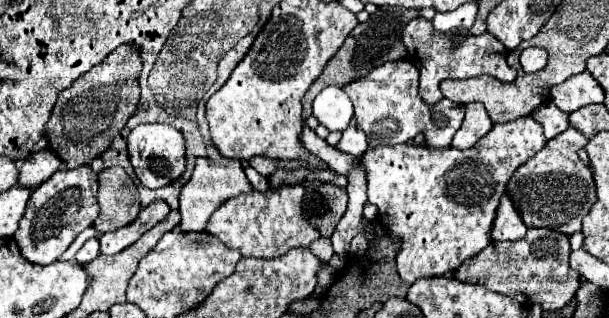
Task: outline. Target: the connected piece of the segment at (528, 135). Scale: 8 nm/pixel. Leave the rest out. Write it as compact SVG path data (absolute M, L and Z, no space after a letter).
M526 115L516 121L494 125L488 135L484 135L474 147L466 151L454 147L428 149L416 143L404 143L396 147L368 147L368 151L362 155L362 163L368 171L368 201L378 207L378 221L402 241L396 257L398 275L408 285L422 277L442 277L456 271L466 259L472 259L476 253L486 249L492 241L492 221L496 217L506 183L510 181L512 173L544 145L546 141L542 127L532 119L532 115Z

